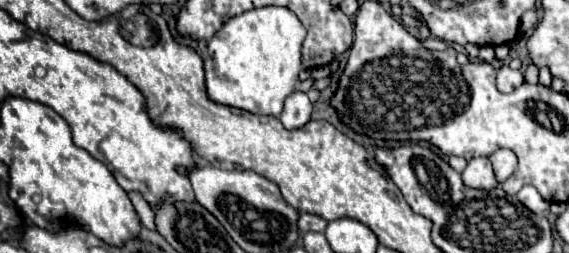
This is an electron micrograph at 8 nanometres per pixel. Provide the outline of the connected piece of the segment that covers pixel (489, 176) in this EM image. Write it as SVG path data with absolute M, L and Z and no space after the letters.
M471 158L467 162L467 168L461 172L461 178L469 188L477 190L491 190L499 186L489 158Z

